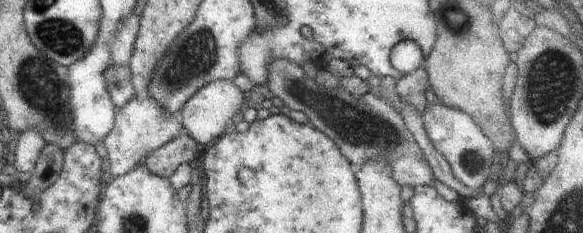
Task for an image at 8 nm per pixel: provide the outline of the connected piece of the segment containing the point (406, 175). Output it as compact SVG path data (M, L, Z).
M283 58L273 59L268 65L268 89L292 111L304 112L309 125L331 136L347 152L351 164L362 167L361 164L371 159L385 159L399 184L433 186L435 176L430 163L393 105L373 94L354 96L348 90L325 88L307 76L307 68L302 66Z

